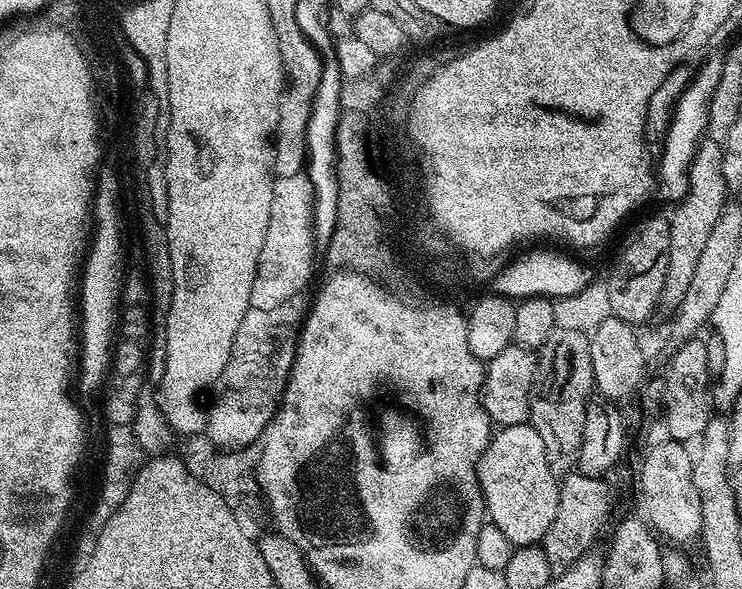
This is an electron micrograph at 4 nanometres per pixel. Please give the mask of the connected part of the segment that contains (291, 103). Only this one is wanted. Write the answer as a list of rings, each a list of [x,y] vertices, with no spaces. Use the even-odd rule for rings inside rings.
[[[296,18],[280,20],[280,41],[284,44],[284,52],[288,52],[288,64],[292,64],[292,92],[288,92],[288,100],[284,100],[284,108],[280,108],[280,172],[288,176],[288,172],[296,172],[296,168],[306,168],[308,159],[307,124],[310,122],[311,108],[314,106],[315,94],[321,72],[320,55],[300,30]]]

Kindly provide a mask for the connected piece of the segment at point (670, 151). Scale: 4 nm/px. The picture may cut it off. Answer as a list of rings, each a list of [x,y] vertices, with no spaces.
[[[709,53],[704,59],[704,64],[697,68],[695,76],[677,99],[672,111],[669,130],[664,140],[661,153],[658,158],[658,180],[656,196],[670,204],[681,202],[689,189],[689,166],[693,161],[696,148],[701,141],[701,136],[708,126],[708,110],[710,98],[713,96],[714,87],[722,76],[722,66],[725,55]]]

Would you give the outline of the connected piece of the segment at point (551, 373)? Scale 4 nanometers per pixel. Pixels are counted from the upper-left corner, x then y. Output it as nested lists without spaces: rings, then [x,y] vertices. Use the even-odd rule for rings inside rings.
[[[560,326],[539,348],[536,358],[528,420],[542,437],[546,462],[550,462],[550,470],[558,478],[567,476],[580,462],[582,430],[586,430],[586,410],[594,392],[594,366],[590,366],[588,342],[589,337],[578,328]]]

